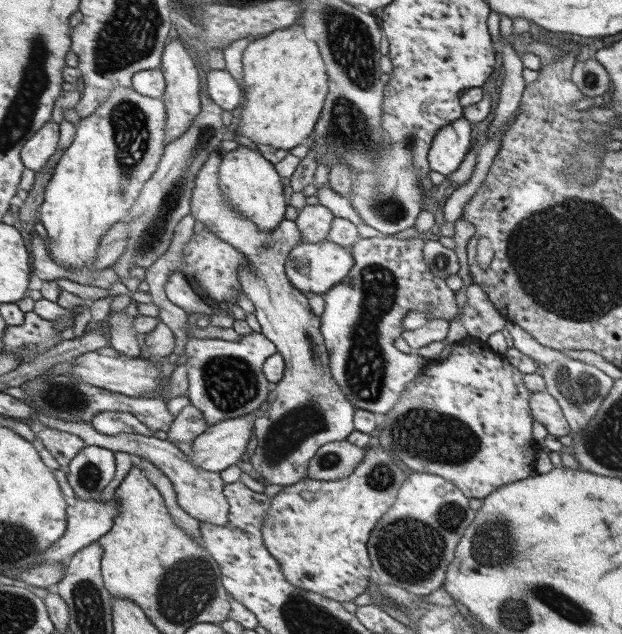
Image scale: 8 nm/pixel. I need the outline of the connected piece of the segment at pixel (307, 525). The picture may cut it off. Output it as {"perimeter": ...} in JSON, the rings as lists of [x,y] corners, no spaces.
{"perimeter":[[[371,444],[365,450],[365,459],[350,476],[337,481],[307,477],[297,484],[284,486],[281,492],[271,497],[271,507],[267,510],[266,521],[262,525],[265,544],[281,563],[287,581],[305,592],[317,593],[335,601],[354,602],[367,589],[371,571],[367,541],[371,529],[383,517],[383,513],[387,513],[395,499],[398,499],[399,488],[412,470],[405,467],[394,453],[380,445]]]}

